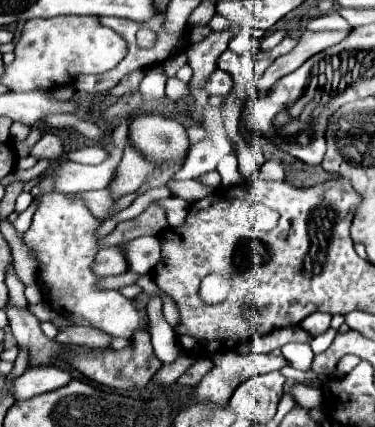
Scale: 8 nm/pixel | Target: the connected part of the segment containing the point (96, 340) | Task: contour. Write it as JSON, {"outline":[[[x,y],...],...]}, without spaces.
{"outline":[[[67,326],[63,330],[59,330],[59,334],[55,336],[55,340],[59,344],[67,344],[67,346],[89,346],[89,348],[105,348],[109,346],[109,336],[95,330],[95,328],[85,328],[85,326]]]}

